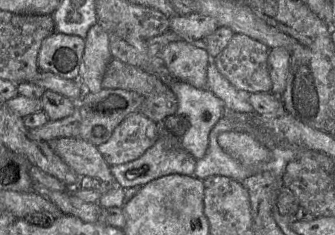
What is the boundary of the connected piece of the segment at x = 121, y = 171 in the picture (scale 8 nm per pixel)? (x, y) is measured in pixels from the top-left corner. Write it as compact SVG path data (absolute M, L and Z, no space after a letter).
M170 79L167 83L178 100L176 114L186 116L190 126L179 138L180 147L174 147L164 138L159 137L155 144L138 159L110 166L111 173L120 187L144 186L152 180L170 174L194 175L196 162L206 155L212 128L226 113L224 102L208 88L196 88L175 79Z

